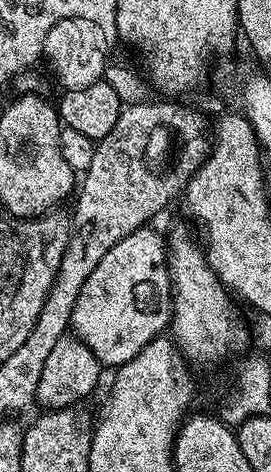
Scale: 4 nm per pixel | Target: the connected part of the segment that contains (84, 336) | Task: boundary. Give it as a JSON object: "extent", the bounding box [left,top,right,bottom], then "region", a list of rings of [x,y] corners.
{"extent":[69,225,173,368],"region":[[[152,225],[141,226],[131,236],[123,236],[99,264],[95,264],[95,272],[87,276],[87,284],[79,290],[79,300],[75,300],[75,308],[69,321],[72,333],[101,361],[102,367],[116,368],[127,364],[151,340],[162,337],[170,329],[173,317],[173,278],[169,275],[169,247],[166,235],[152,230]]]}

